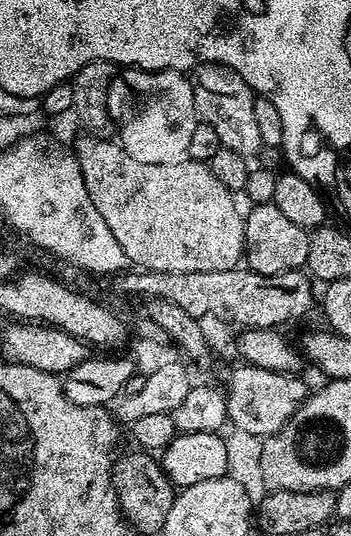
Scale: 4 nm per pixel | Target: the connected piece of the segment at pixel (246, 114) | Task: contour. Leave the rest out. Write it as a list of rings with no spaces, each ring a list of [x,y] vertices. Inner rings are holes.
[[[200,62],[191,71],[190,81],[193,88],[194,108],[199,114],[199,121],[210,124],[210,128],[214,128],[221,147],[245,156],[256,156],[262,147],[258,134],[258,123],[254,117],[257,95],[246,84],[246,80],[242,80],[242,76],[238,76],[238,72],[234,72],[229,66],[219,66],[217,62]]]

